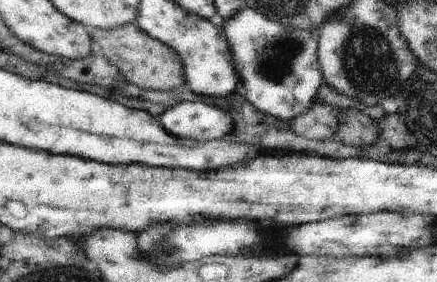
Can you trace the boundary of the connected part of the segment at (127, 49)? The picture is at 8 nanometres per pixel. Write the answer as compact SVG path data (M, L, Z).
M135 23L126 24L113 30L96 28L92 32L91 38L95 51L104 55L112 65L116 65L120 73L138 87L170 91L185 82L184 68L178 52L163 41L150 37Z

